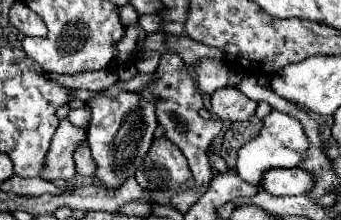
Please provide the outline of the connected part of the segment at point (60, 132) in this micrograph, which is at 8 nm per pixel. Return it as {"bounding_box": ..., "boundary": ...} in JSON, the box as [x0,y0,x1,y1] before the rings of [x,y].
{"bounding_box":[42,117,86,179],"boundary":[[[64,117],[54,133],[50,155],[46,155],[46,171],[42,171],[42,179],[72,179],[76,175],[74,169],[74,151],[78,145],[86,141],[86,129],[76,127]]]}

